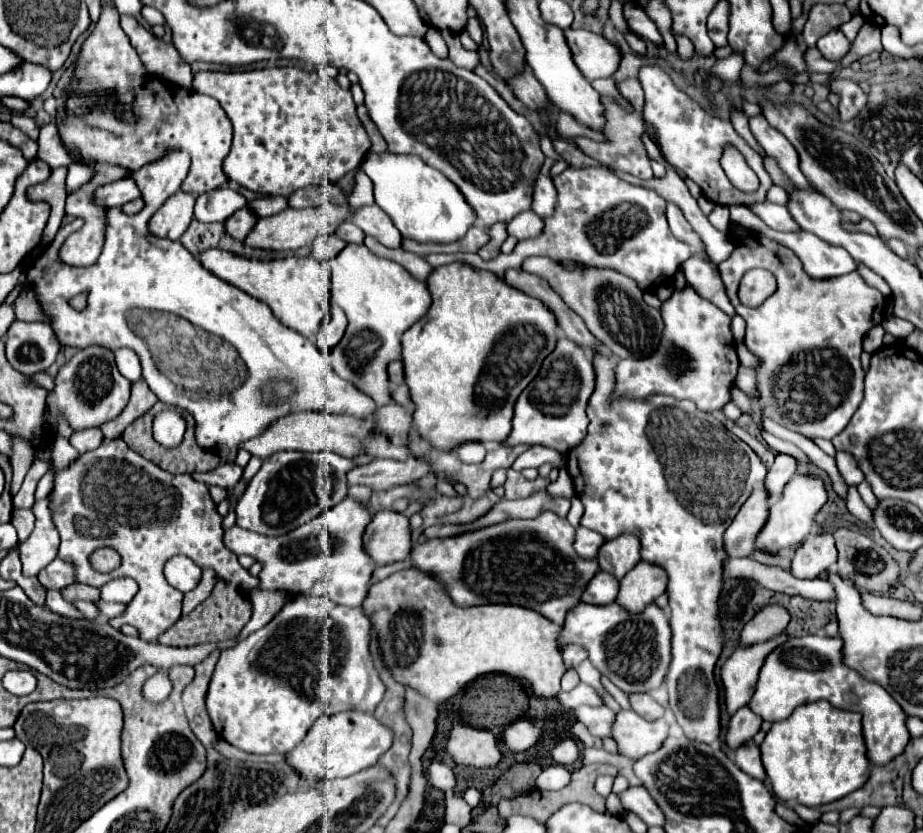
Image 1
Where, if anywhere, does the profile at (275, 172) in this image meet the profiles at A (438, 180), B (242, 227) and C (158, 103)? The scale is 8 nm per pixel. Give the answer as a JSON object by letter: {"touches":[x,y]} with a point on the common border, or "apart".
{"A":{"touches":[363,159]},"B":"apart","C":{"touches":[230,123]}}

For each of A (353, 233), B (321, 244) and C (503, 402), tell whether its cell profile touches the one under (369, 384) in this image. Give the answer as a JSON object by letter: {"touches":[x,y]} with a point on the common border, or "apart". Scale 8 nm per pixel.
{"A":{"touches":[355,243]},"B":{"touches":[340,250]},"C":{"touches":[417,319]}}

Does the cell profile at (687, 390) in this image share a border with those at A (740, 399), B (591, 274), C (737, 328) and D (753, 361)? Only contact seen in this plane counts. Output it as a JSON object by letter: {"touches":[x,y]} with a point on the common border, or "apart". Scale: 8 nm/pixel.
{"A":{"touches":[731,393]},"B":{"touches":[658,344]},"C":{"touches":[731,331]},"D":{"touches":[737,354]}}

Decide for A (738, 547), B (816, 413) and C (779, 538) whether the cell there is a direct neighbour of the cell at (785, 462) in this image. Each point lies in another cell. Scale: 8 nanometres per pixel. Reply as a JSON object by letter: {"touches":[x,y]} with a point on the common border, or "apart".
{"A":{"touches":[768,490]},"B":"apart","C":{"touches":[785,485]}}

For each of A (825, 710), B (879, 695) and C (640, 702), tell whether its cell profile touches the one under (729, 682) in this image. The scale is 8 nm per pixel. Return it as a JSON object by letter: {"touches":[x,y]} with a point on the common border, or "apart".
{"A":"apart","B":{"touches":[762,666]},"C":"apart"}

